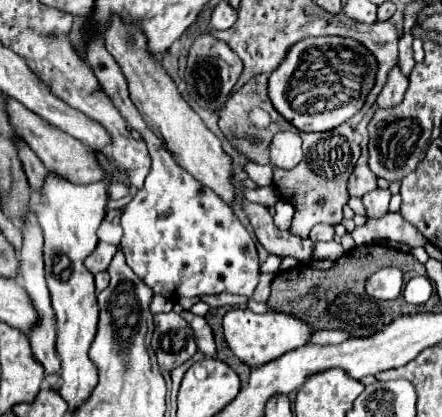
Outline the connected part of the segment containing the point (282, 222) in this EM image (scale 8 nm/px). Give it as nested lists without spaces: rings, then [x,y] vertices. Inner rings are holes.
[[[279,200],[275,206],[275,224],[281,230],[287,230],[291,224],[291,218],[293,218],[293,206],[287,204],[285,200]]]

